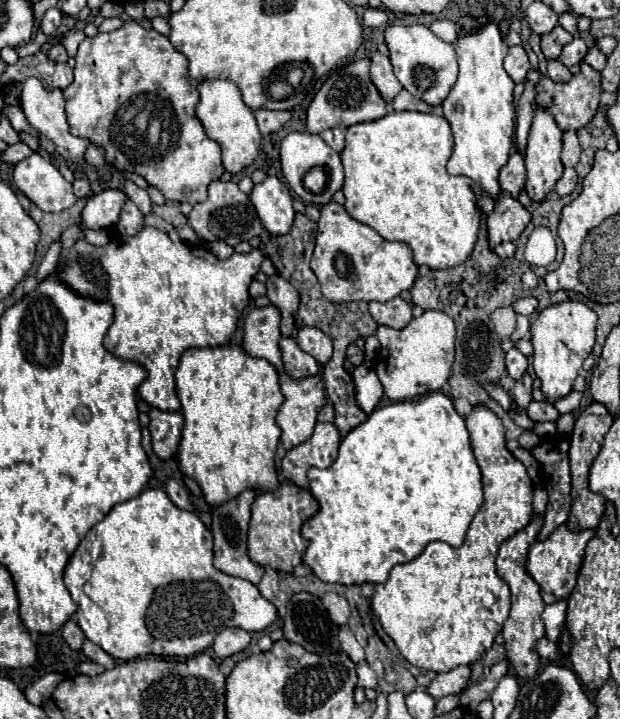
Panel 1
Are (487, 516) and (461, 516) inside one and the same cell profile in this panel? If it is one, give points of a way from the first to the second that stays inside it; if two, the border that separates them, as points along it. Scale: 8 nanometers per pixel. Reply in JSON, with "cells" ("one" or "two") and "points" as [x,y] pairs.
{"cells":"two","points":[[431,542],[446,542],[453,548],[459,548],[459,546],[463,545],[467,530],[475,514],[479,512],[484,504],[482,477]]}

